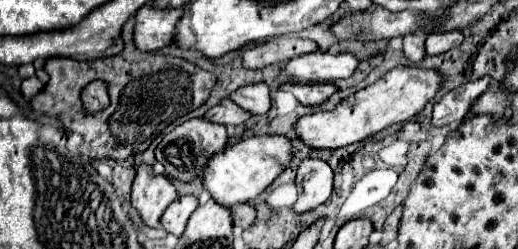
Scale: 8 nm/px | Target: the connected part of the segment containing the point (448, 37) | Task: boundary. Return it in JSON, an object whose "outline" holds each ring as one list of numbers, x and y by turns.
{"outline":[[453,30,453,32,441,32,441,34,429,34,427,42,425,42,425,50,429,56,433,54,443,54,455,46,459,46,463,42,463,34]]}

